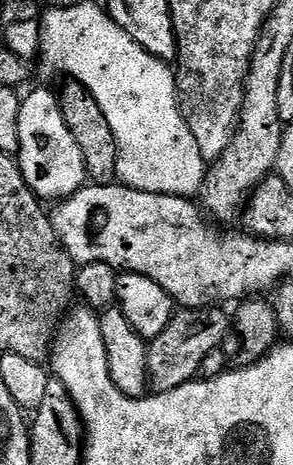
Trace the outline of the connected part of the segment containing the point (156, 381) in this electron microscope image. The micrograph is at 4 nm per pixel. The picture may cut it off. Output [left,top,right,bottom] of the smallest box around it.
[148,310,230,393]

